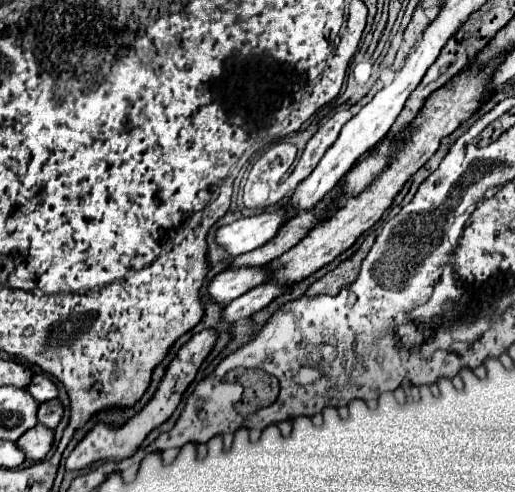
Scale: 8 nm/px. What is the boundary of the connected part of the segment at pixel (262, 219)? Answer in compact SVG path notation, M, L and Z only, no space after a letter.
M279 209L265 211L219 227L215 233L215 241L229 255L237 257L241 253L247 253L265 245L269 239L277 235L281 225L283 225L283 219L279 219Z

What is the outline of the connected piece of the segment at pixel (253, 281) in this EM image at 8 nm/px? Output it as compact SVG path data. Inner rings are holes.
M263 267L225 269L211 279L207 295L215 303L229 303L259 285L259 279L263 279Z

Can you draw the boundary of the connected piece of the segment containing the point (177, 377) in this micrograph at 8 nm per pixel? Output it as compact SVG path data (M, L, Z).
M205 329L201 333L195 333L185 345L181 345L181 349L177 351L177 355L173 357L173 361L169 363L169 367L165 369L163 377L161 377L161 383L157 387L157 391L153 393L151 401L139 411L135 413L131 419L127 419L125 425L121 427L113 427L113 425L107 425L107 423L95 423L95 427L77 443L77 447L69 453L67 461L65 461L65 467L67 469L83 469L87 465L91 465L93 461L99 461L99 459L107 459L107 461L119 461L119 459L125 459L125 457L131 457L135 453L135 449L143 443L143 439L155 429L159 427L161 423L165 423L175 407L179 405L181 401L181 395L183 391L189 387L189 383L195 379L195 373L197 369L201 367L203 359L207 357L207 353L211 351L215 343L215 331L213 329Z

